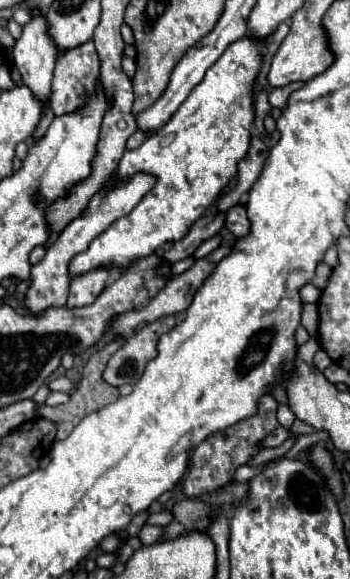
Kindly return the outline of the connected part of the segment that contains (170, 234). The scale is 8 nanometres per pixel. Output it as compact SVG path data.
M243 37L227 47L227 51L219 57L219 61L207 69L203 81L189 93L189 97L183 101L183 105L175 111L175 115L169 119L167 125L163 125L155 135L145 139L137 149L125 151L117 169L115 177L117 181L127 181L129 177L137 173L149 173L157 179L151 193L147 193L141 203L125 217L117 219L105 233L101 233L97 239L93 239L91 247L85 253L79 253L69 263L71 277L79 277L83 273L95 271L95 269L109 269L109 267L129 267L141 257L153 255L157 247L163 243L179 241L193 221L197 221L205 209L215 201L215 197L221 193L221 189L237 175L237 163L247 155L249 141L251 141L251 123L255 119L255 107L253 107L253 83L261 69L261 45L263 41L253 41L251 37Z

